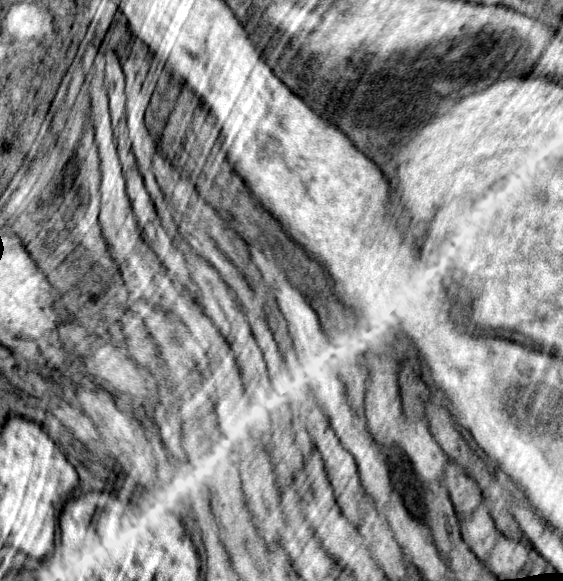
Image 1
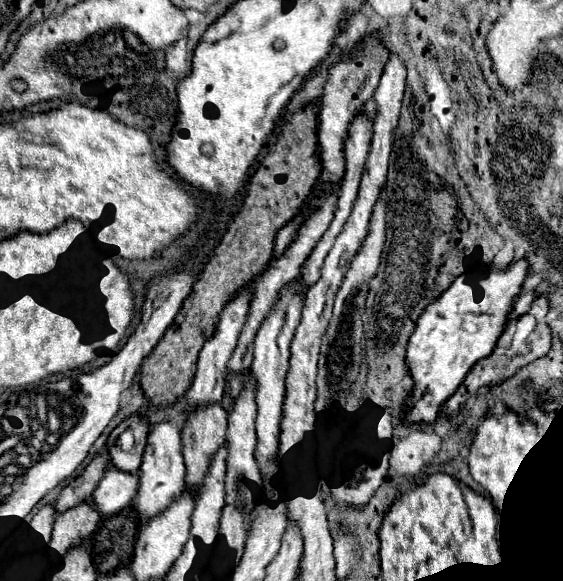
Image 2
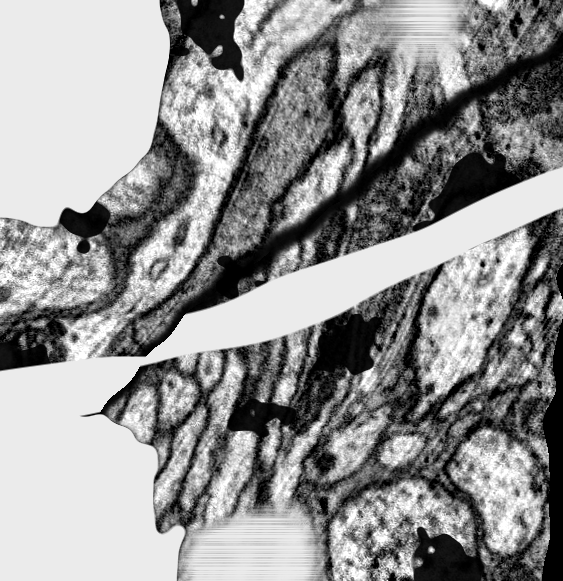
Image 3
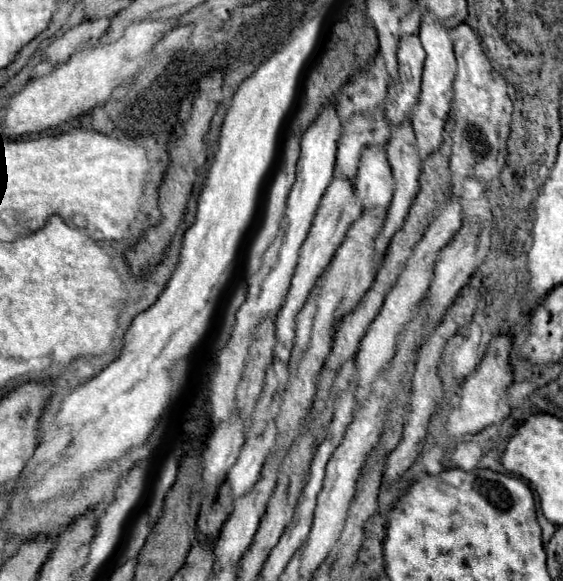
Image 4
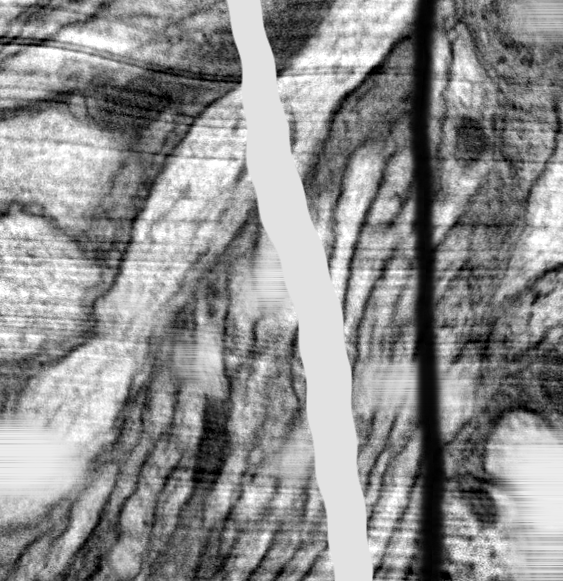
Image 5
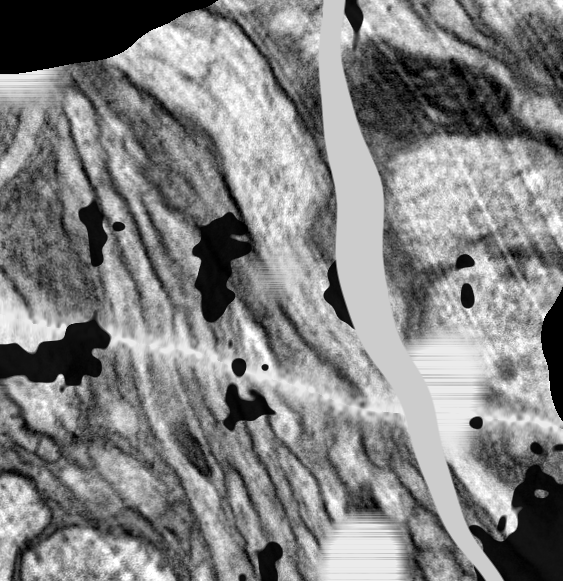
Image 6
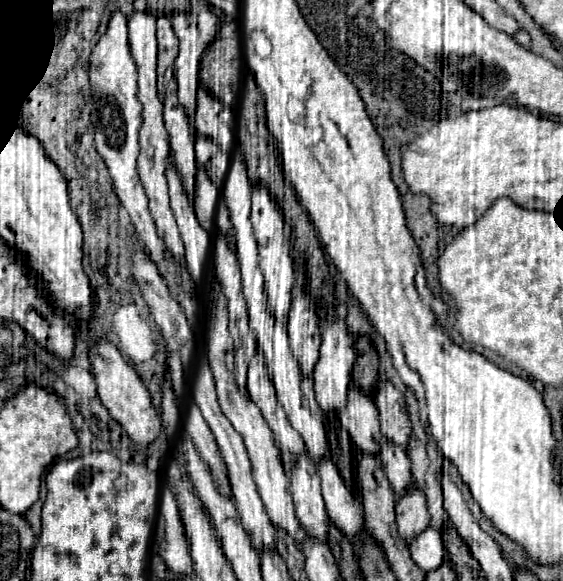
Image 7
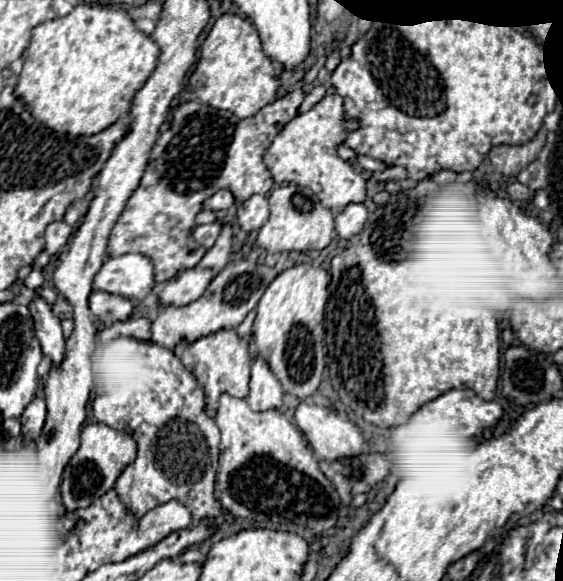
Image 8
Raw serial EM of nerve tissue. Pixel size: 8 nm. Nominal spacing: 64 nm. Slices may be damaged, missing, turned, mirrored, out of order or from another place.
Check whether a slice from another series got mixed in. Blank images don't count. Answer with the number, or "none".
8

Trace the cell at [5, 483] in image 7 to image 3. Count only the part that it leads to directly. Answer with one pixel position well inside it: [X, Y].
[496, 471]

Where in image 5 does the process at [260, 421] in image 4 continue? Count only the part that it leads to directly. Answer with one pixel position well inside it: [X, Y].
[259, 483]

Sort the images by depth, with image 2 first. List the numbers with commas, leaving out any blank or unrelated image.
2, 3, 6, 1, 7, 5, 4

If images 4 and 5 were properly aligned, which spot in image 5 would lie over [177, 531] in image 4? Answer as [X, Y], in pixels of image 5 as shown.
[189, 546]

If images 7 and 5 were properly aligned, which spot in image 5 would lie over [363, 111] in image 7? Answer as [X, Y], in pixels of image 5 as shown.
[190, 131]

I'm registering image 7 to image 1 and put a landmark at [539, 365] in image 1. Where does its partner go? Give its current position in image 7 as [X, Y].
[508, 381]

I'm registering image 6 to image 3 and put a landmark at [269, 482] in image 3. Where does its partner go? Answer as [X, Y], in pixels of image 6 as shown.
[237, 528]

